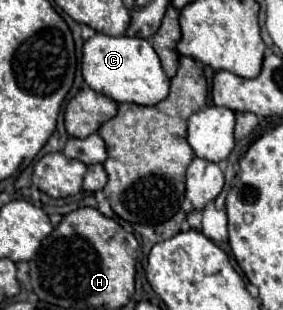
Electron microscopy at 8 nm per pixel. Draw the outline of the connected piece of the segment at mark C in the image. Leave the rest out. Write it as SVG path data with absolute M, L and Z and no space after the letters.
M95 34L83 46L83 64L81 72L85 82L115 102L133 102L141 106L153 106L167 98L169 78L161 68L161 60L153 46L143 38L131 36L107 36Z

